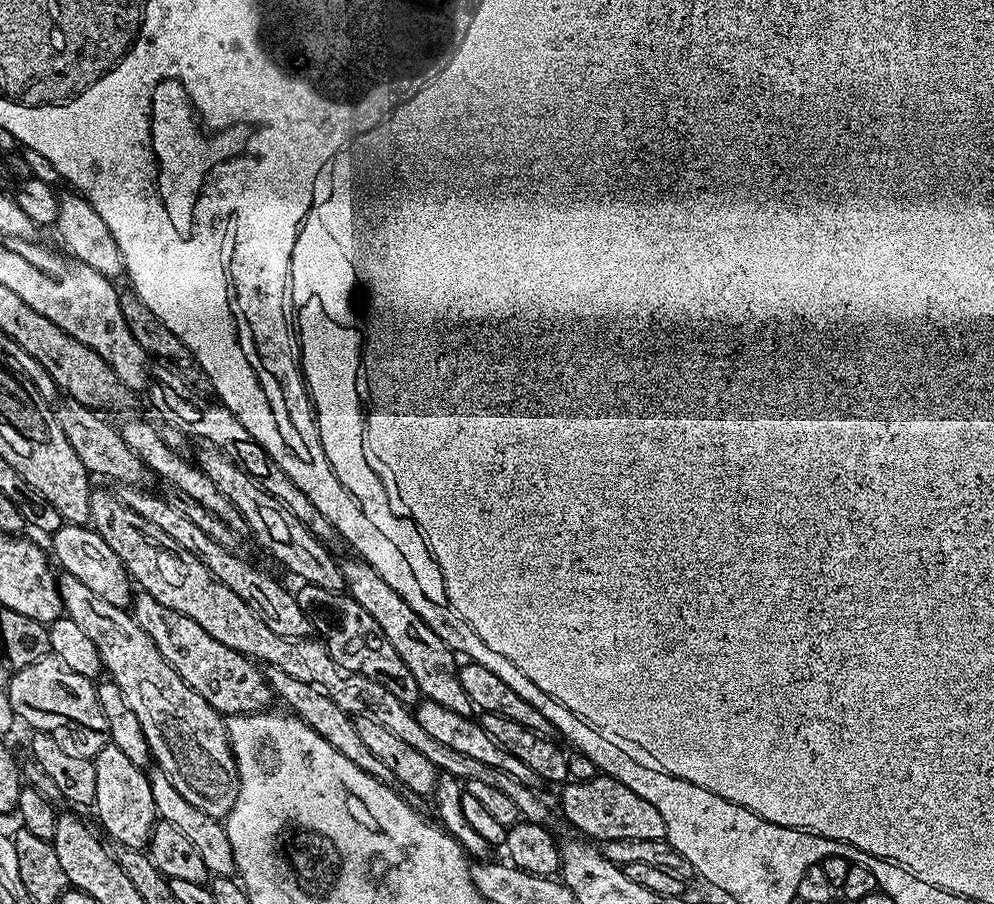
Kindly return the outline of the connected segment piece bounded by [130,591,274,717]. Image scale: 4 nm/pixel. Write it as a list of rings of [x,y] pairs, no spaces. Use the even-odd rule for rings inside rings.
[[[141,591],[130,605],[132,617],[150,634],[154,646],[170,662],[170,666],[190,690],[202,694],[214,710],[229,716],[251,716],[253,712],[262,712],[273,703],[274,693],[268,687],[268,679],[263,671],[248,657],[238,650],[230,650],[230,646],[222,646],[194,618],[186,618],[186,614],[178,614],[178,610],[170,610],[170,606],[162,606],[148,592]]]

